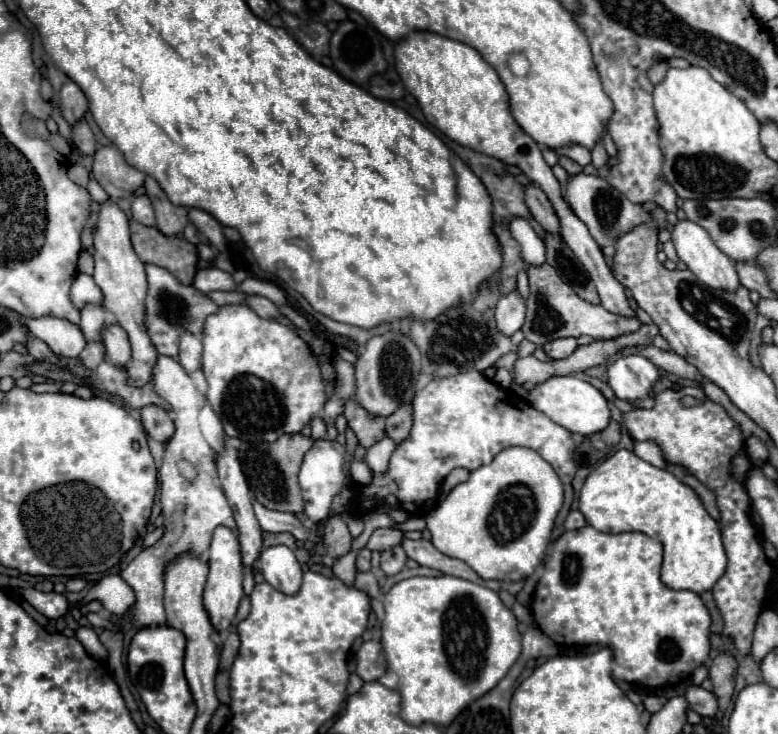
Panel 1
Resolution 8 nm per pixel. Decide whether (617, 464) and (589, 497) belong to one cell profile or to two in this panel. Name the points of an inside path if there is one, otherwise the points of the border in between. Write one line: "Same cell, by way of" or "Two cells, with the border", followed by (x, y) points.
Same cell, by way of (605, 486), (589, 496)

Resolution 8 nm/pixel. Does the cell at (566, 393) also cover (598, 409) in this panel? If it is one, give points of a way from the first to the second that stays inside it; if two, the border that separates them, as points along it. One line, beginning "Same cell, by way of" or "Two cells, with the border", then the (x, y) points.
Same cell, by way of (583, 404)

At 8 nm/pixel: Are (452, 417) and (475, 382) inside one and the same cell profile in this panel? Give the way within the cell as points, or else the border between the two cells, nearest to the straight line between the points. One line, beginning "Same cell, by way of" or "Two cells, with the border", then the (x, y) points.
Same cell, by way of (463, 400)

